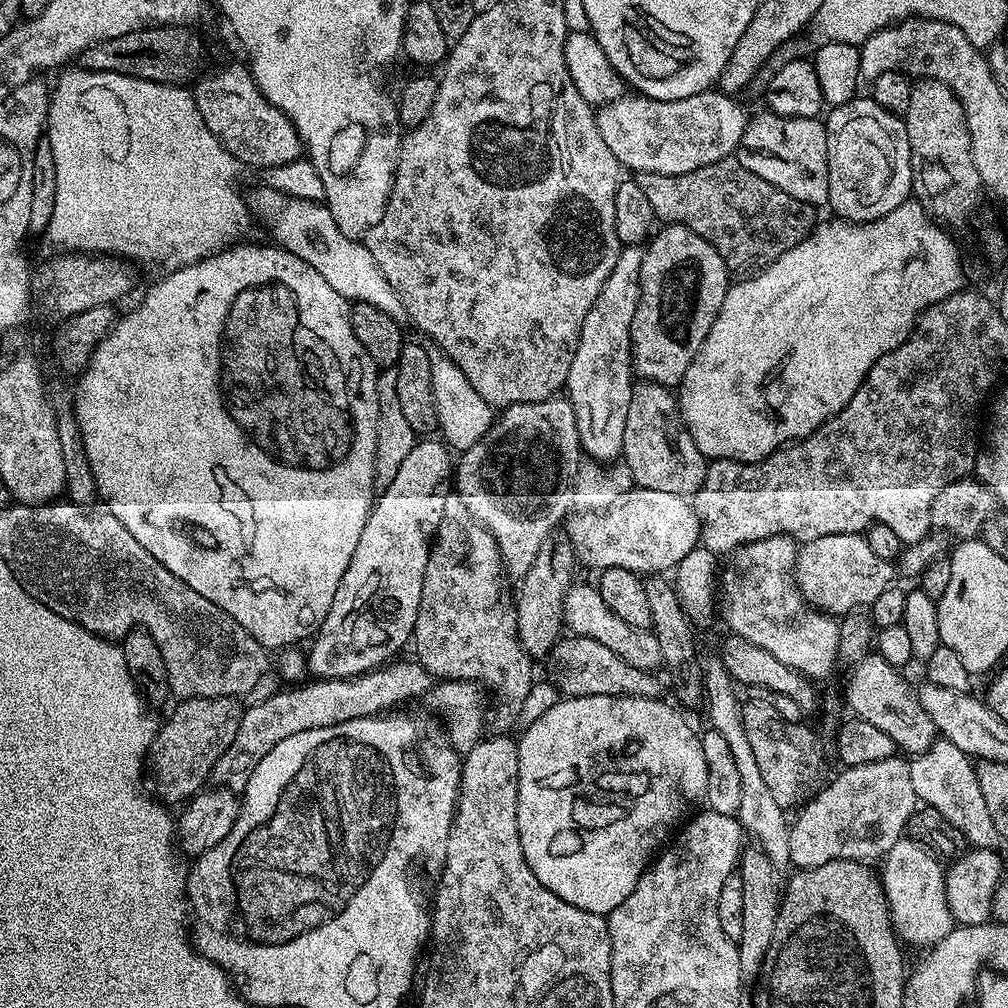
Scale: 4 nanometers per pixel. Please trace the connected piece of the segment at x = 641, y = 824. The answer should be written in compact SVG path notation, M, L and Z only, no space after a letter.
M588 695L560 698L554 706L550 706L550 710L546 710L546 714L542 714L542 718L538 718L538 722L527 725L523 729L524 733L518 736L516 746L518 814L516 817L518 838L522 842L522 854L530 870L534 870L534 878L538 878L538 882L542 882L546 890L558 894L562 902L570 902L570 906L578 906L578 910L607 917L608 913L622 906L622 902L626 902L626 898L634 894L634 886L638 886L640 875L647 870L649 864L653 863L654 857L665 847L666 841L677 831L681 821L689 815L688 807L704 800L706 757L702 755L700 736L670 705L664 703L663 699L654 700L637 696Z

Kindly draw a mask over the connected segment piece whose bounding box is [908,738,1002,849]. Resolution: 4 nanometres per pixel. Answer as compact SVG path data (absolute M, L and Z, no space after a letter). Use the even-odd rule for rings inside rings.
M938 738L925 752L911 757L908 769L910 783L914 785L917 801L942 814L946 822L957 827L972 848L995 849L1002 837L990 818L990 809L986 807L986 798L982 798L982 786L978 786L976 764L954 742Z

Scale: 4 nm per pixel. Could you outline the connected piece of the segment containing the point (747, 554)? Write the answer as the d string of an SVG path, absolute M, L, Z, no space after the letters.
M771 536L758 542L741 544L735 552L727 557L728 565L723 565L718 576L718 612L724 615L728 623L727 631L733 636L741 636L746 642L774 654L778 662L786 662L794 670L807 676L813 682L824 680L838 664L838 630L839 623L827 612L813 608L805 600L796 586L793 576L796 567L797 541L791 536Z

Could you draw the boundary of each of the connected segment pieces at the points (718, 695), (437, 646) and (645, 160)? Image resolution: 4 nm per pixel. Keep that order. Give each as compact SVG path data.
M701 655L700 673L704 683L703 707L708 707L708 720L711 731L722 734L726 738L726 746L734 758L734 766L738 766L738 782L742 786L742 799L738 805L735 817L745 833L753 836L755 847L760 848L770 858L770 862L777 870L783 870L792 864L790 848L788 846L789 817L786 809L778 806L778 801L771 796L766 782L762 782L762 774L758 771L758 762L754 759L754 750L750 750L750 742L746 739L746 726L742 726L741 697L736 697L737 685L726 666L720 661L719 655Z
M454 490L442 506L442 522L428 550L422 602L412 631L415 659L440 680L469 680L500 695L500 712L515 717L534 687L532 657L522 650L513 597L504 589L506 573L498 542L470 514Z
M721 90L699 92L690 98L677 100L651 100L649 96L623 94L608 104L599 105L596 125L598 134L602 134L606 146L610 146L610 154L614 154L616 161L627 171L629 168L629 173L653 172L667 176L690 174L690 170L729 159L739 149L740 139L750 116L749 113L744 113L738 100Z

